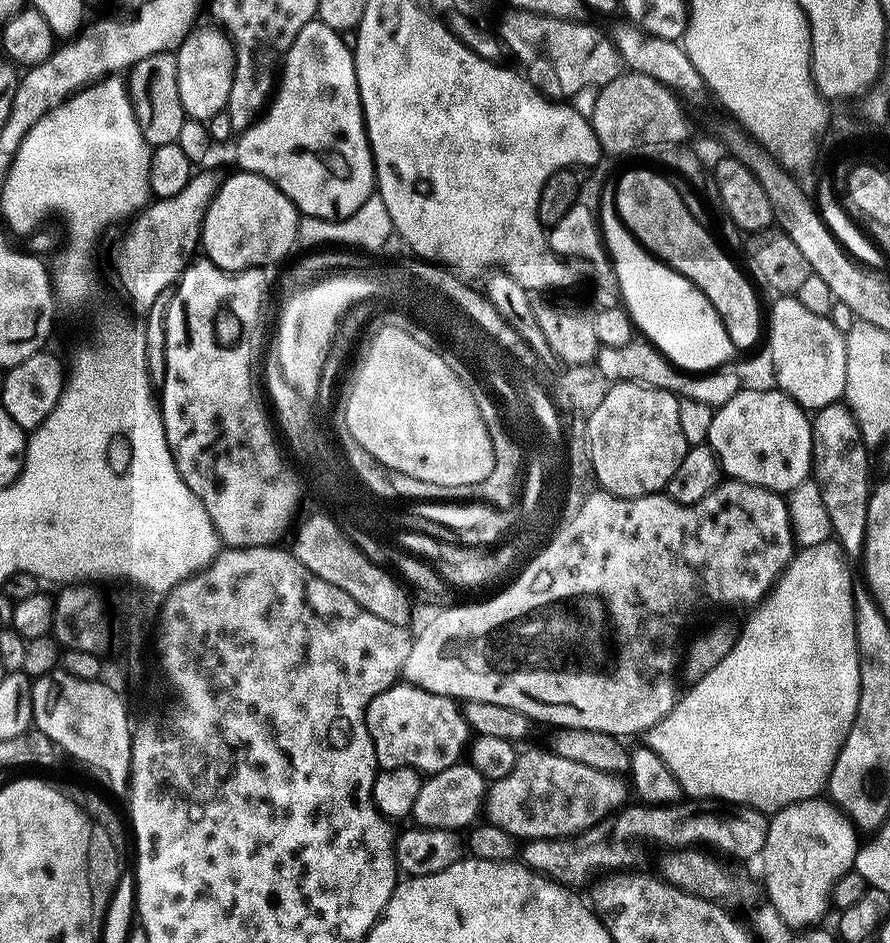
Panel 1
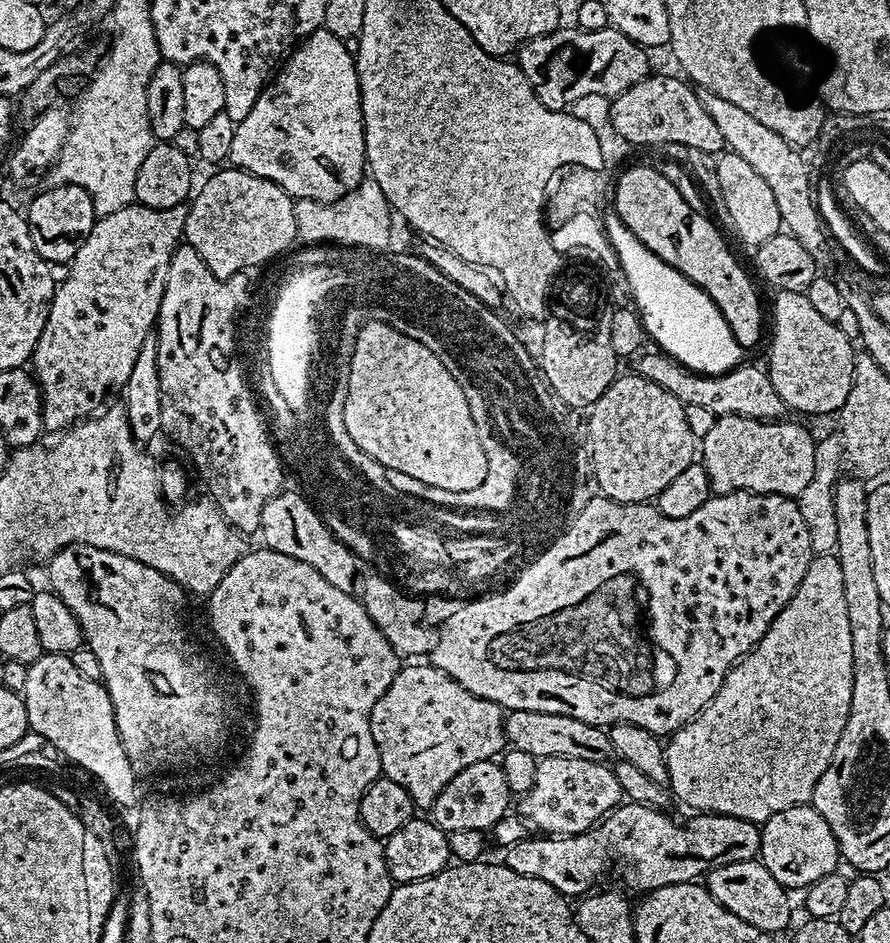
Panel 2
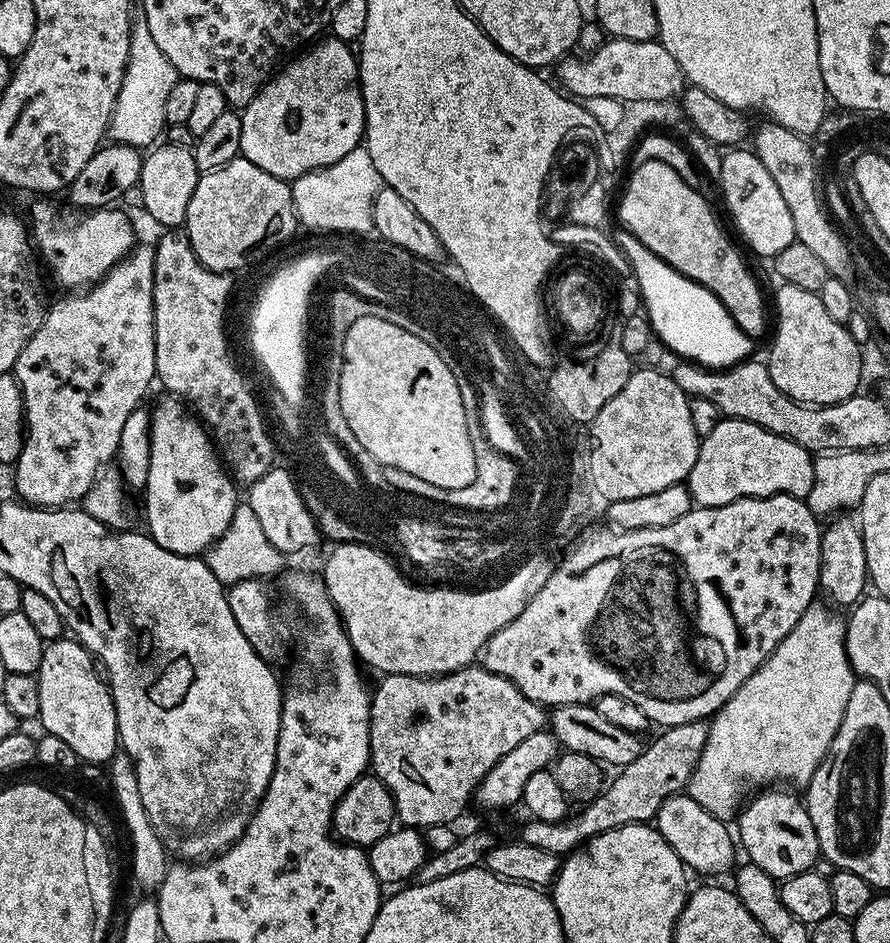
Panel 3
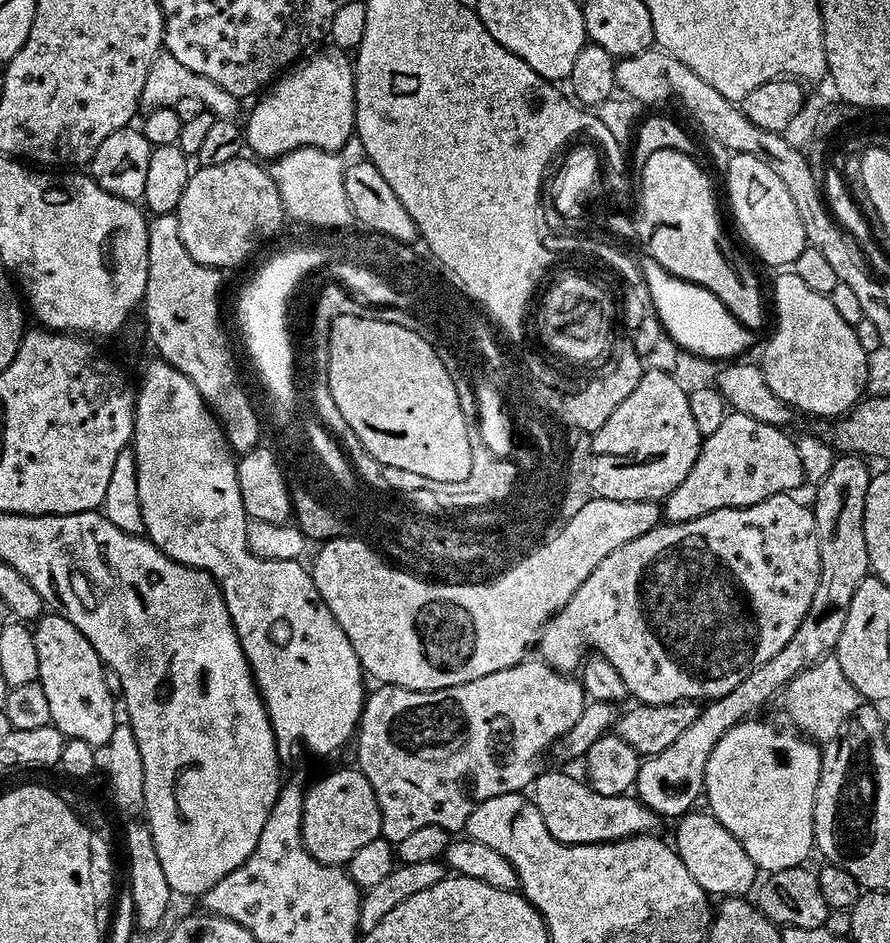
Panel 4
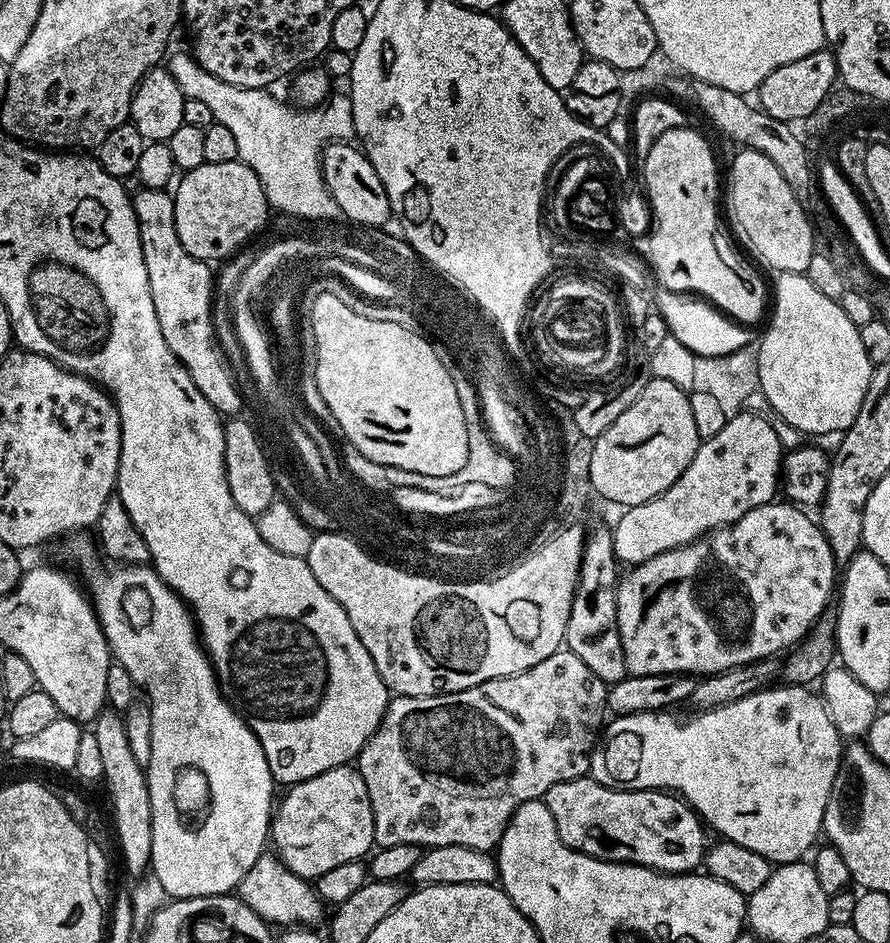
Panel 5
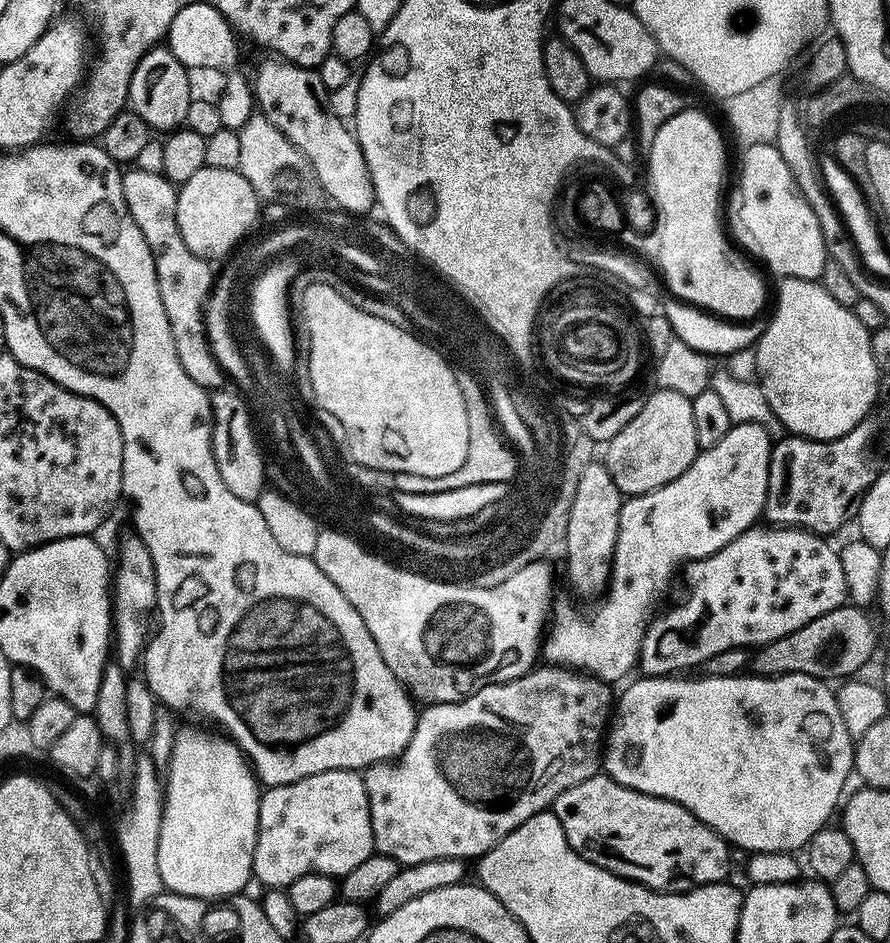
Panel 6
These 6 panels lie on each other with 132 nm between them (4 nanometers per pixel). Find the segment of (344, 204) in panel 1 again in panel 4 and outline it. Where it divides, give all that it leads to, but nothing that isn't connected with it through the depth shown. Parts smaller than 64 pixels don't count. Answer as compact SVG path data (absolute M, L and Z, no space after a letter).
M317 47L297 60L255 101L257 104L246 123L246 144L257 152L257 157L285 156L299 148L338 152L346 141L353 139L356 127L354 60L343 48L324 47Z

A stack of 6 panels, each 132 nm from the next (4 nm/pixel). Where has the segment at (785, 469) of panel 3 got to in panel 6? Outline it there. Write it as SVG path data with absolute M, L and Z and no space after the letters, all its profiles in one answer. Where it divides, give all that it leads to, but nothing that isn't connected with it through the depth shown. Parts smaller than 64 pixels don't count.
M733 423L731 430L726 434L726 438L722 438L722 442L718 442L718 446L710 446L703 449L697 455L696 461L686 469L678 478L674 478L674 482L670 482L666 486L662 486L653 492L647 492L641 496L629 496L625 499L623 506L620 507L620 517L618 518L618 542L614 550L614 562L612 563L612 576L608 580L608 590L603 597L595 601L595 612L584 613L582 609L575 608L571 604L573 601L557 599L550 609L550 627L547 629L546 635L542 641L542 656L549 665L567 666L575 671L587 673L589 676L597 676L599 680L605 682L613 682L612 680L620 680L627 674L631 668L635 669L640 662L640 647L644 638L644 630L650 623L650 617L653 615L656 603L660 600L660 595L668 588L668 583L672 580L672 575L677 575L678 570L683 569L685 564L689 564L691 560L701 560L710 554L714 554L718 550L722 550L722 546L726 546L730 542L734 542L734 538L738 538L738 534L742 534L747 528L753 527L763 517L764 503L766 502L766 490L770 482L770 458L772 457L772 445L774 440L770 437L769 432L760 424L735 424Z

